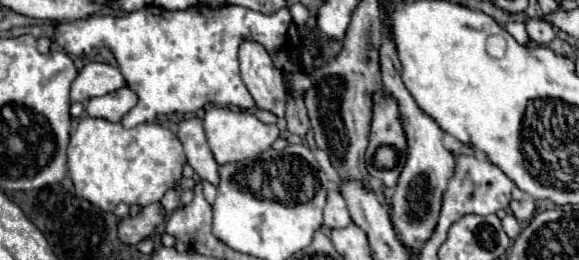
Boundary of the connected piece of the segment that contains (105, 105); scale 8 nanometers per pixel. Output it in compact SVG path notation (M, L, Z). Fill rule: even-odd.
M123 86L115 92L109 92L99 98L91 98L87 104L87 114L95 118L105 118L109 122L119 122L123 114L127 114L137 104L137 94Z

